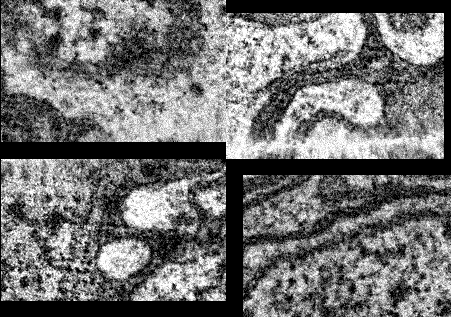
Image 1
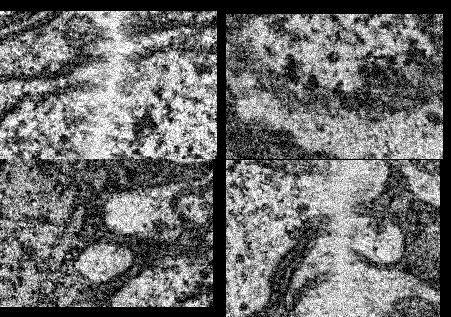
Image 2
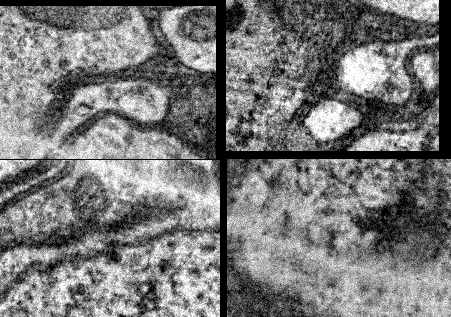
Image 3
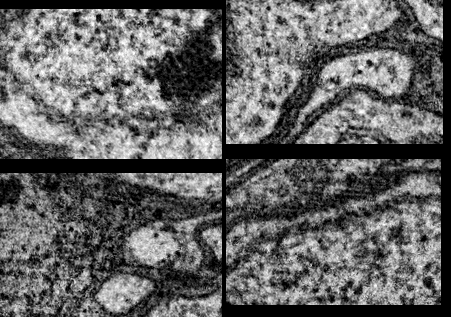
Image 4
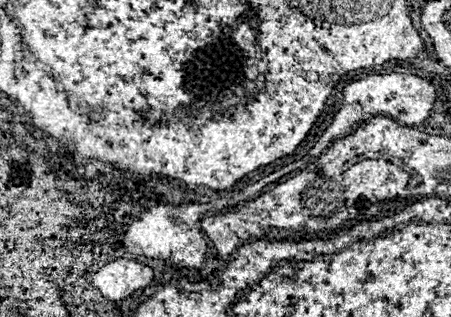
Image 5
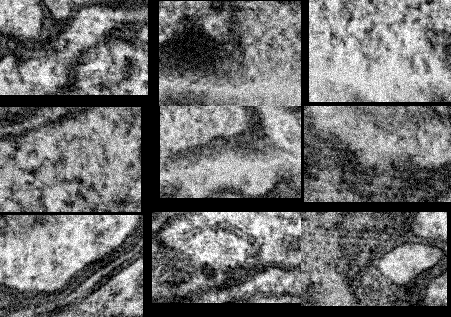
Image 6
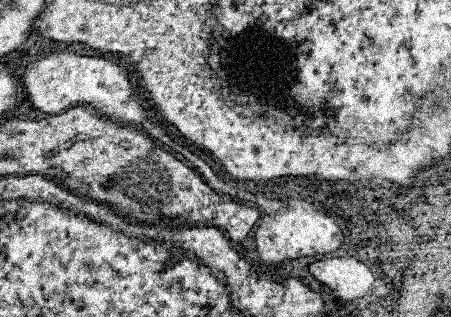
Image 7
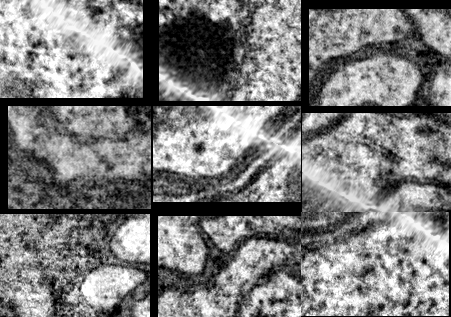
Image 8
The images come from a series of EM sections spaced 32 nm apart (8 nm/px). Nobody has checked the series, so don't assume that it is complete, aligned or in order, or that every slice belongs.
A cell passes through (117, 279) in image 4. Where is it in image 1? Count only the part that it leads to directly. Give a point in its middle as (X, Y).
(122, 259)

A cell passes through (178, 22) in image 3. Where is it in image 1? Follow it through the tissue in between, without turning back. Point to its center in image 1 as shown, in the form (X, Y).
(420, 31)

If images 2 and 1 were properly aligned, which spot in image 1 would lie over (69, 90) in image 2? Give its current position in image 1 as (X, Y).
(323, 249)

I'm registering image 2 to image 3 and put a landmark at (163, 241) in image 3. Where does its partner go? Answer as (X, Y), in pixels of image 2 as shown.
(157, 62)

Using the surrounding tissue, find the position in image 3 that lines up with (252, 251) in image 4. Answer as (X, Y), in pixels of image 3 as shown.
(22, 283)

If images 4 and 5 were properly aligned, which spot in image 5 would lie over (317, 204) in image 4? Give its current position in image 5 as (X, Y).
(325, 227)

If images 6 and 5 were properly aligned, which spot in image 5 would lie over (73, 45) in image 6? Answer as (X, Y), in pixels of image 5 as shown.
(237, 282)

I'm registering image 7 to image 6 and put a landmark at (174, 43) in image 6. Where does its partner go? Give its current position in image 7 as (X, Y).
(273, 40)

